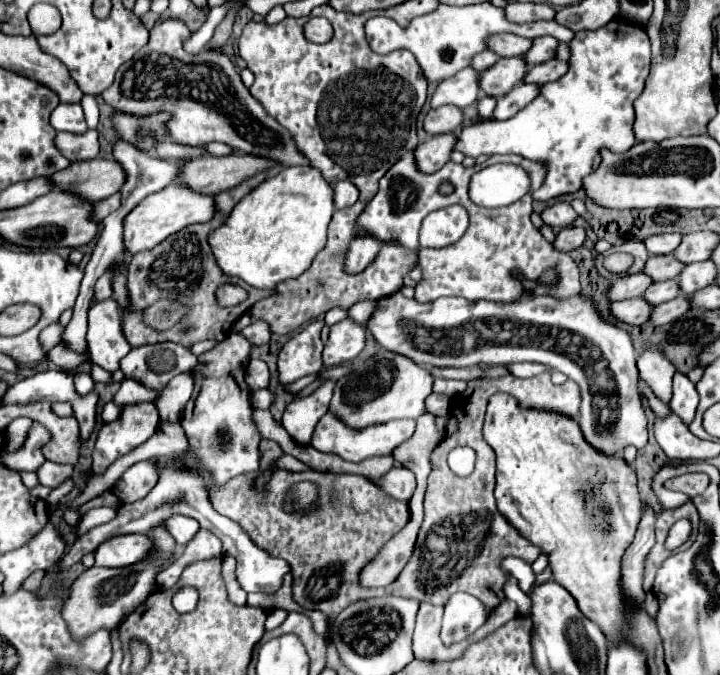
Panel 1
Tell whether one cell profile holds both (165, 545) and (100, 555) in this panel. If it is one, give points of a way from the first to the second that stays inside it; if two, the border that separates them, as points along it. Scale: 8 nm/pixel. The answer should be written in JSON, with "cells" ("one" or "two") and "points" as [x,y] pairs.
{"cells":"two","points":[[94,565],[105,568],[126,568],[134,566],[139,562],[144,562],[154,548],[154,542],[148,533]]}

